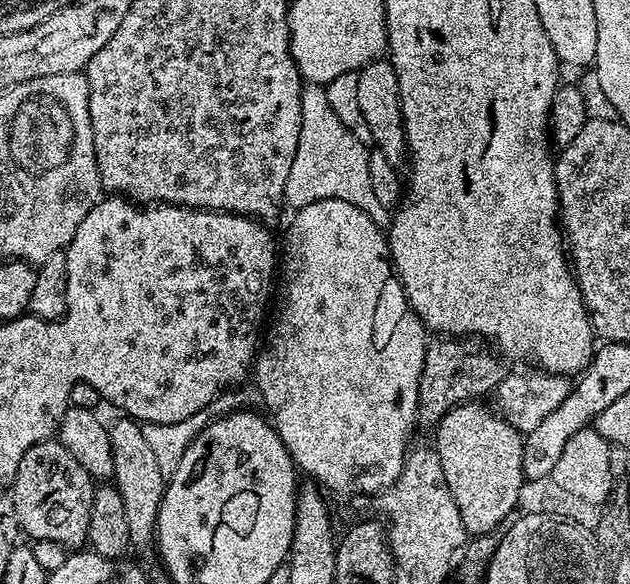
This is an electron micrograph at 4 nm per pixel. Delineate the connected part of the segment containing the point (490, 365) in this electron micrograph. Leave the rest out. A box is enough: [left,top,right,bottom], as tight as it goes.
[418,336,506,428]

